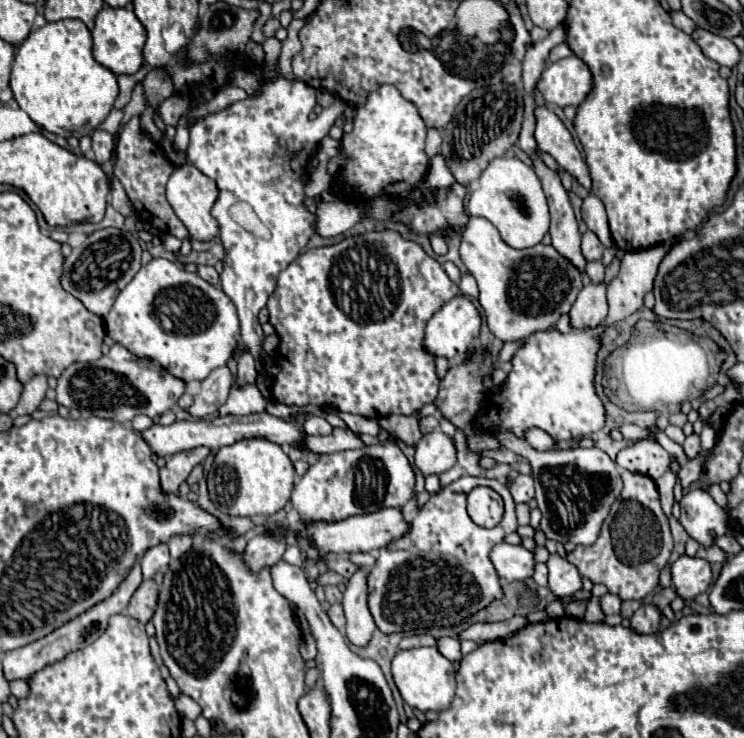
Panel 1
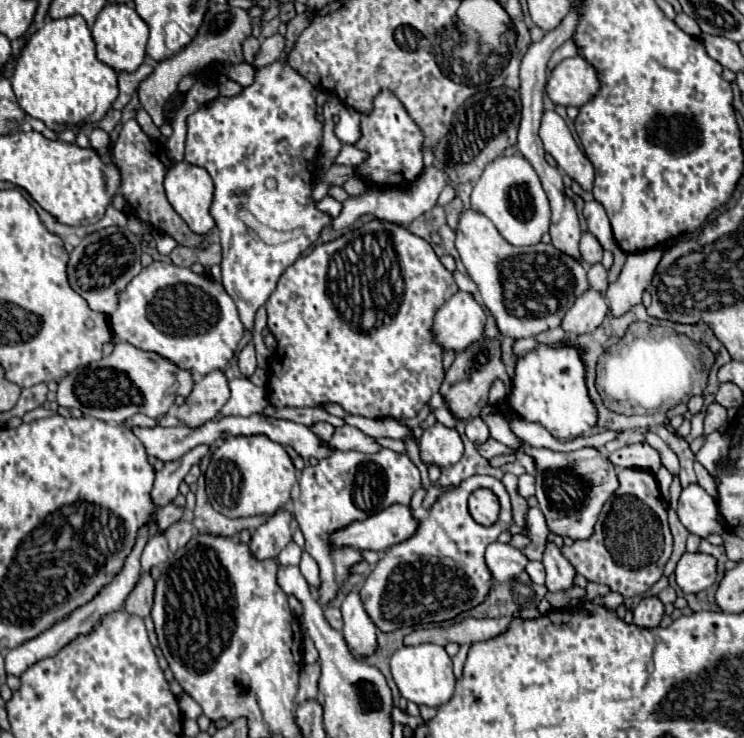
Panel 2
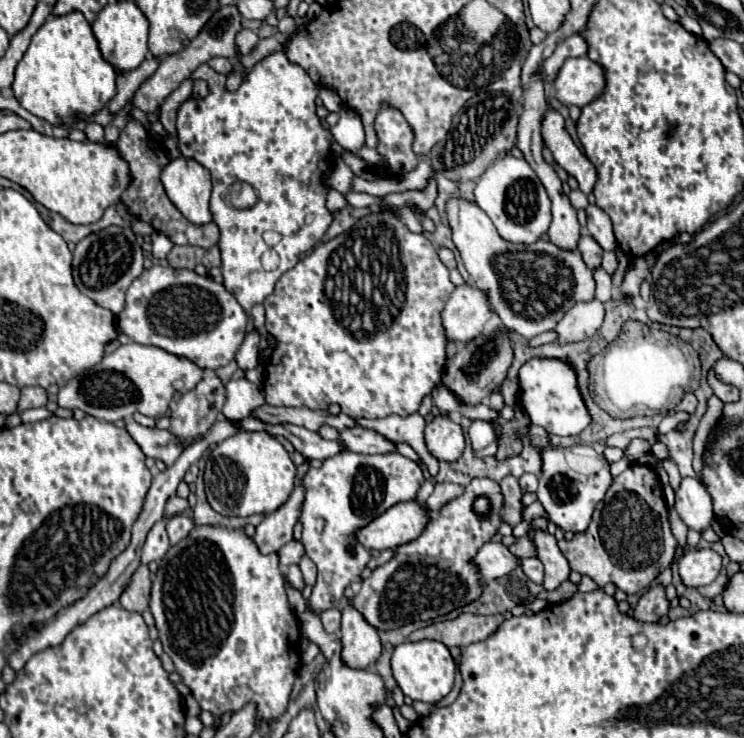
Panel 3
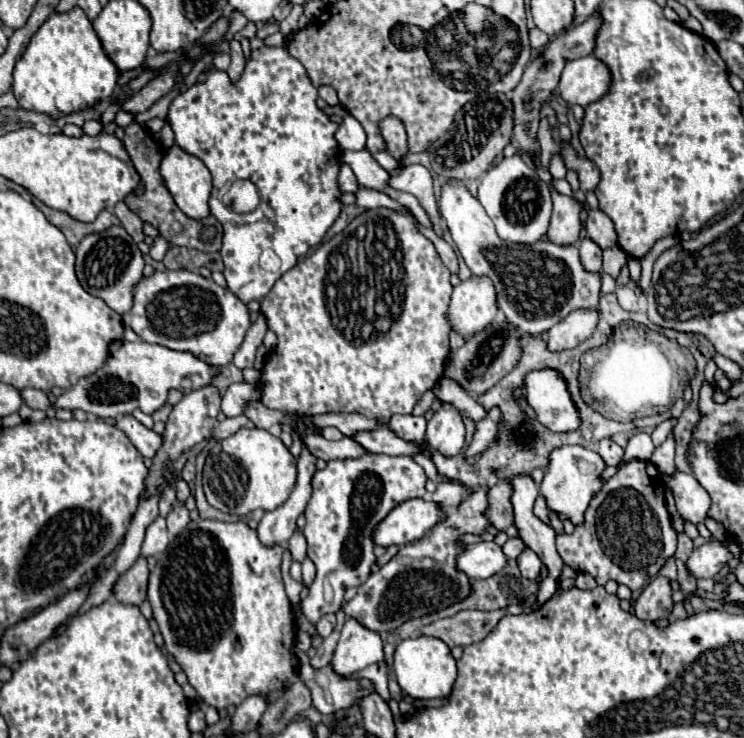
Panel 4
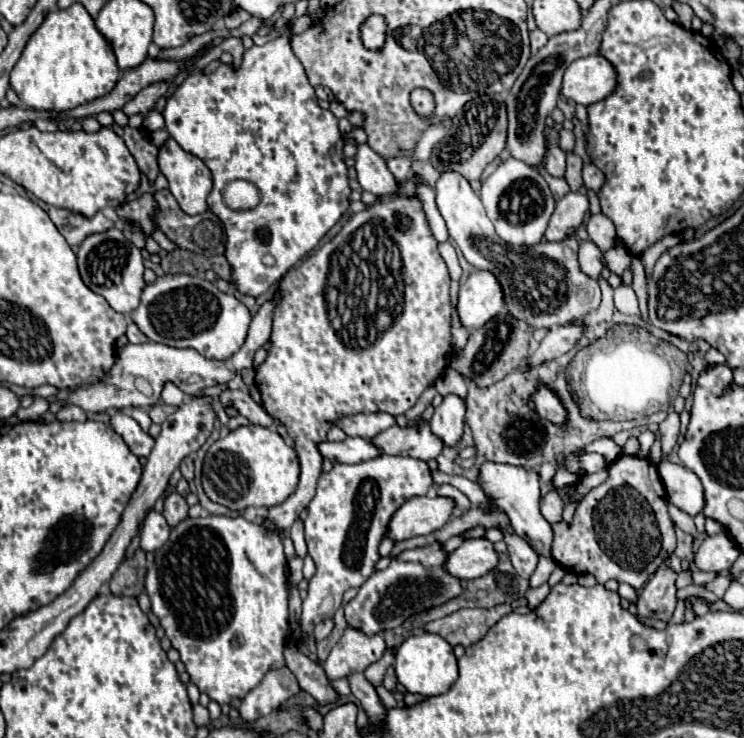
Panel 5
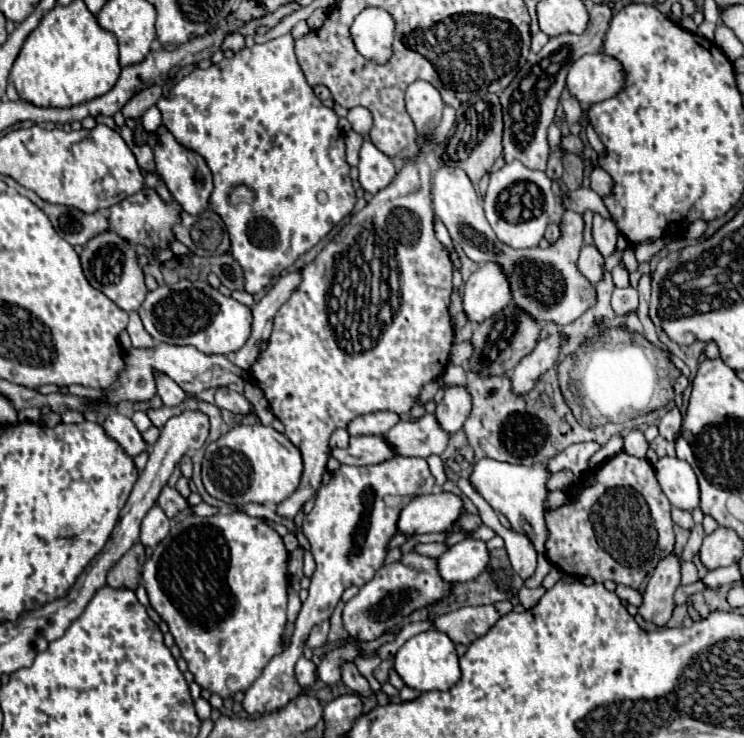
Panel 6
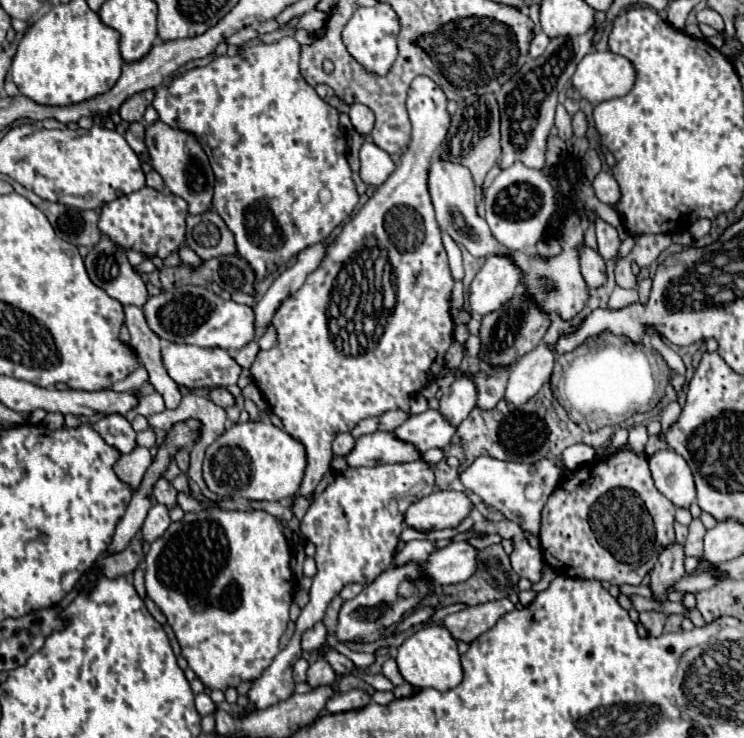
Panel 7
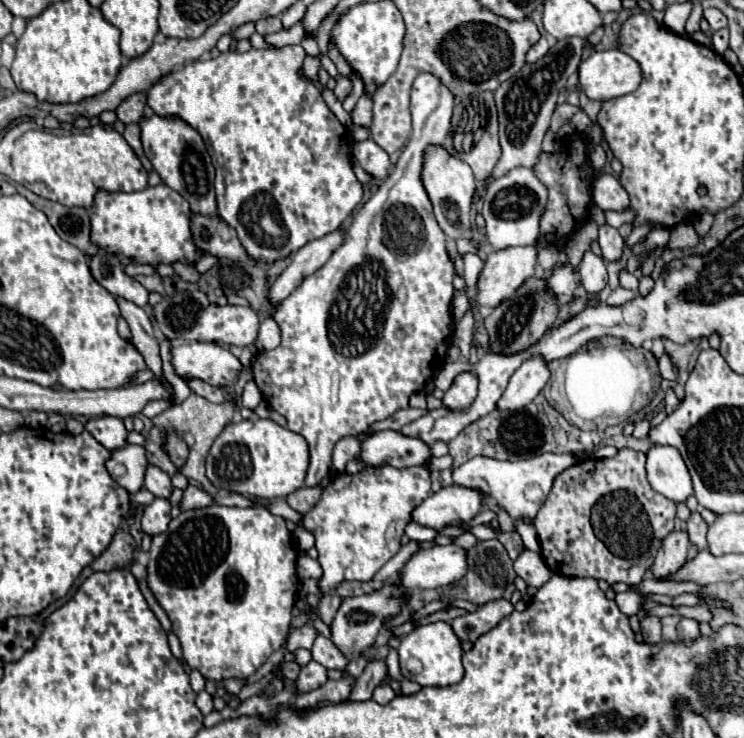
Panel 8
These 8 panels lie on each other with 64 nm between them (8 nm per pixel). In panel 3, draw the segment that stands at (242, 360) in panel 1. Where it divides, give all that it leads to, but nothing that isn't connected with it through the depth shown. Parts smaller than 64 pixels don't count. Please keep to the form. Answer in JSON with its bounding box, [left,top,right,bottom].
[236,330,260,370]

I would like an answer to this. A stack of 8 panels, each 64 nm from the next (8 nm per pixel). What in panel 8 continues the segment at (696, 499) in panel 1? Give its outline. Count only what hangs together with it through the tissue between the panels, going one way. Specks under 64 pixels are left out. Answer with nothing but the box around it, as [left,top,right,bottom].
[646,444,694,502]

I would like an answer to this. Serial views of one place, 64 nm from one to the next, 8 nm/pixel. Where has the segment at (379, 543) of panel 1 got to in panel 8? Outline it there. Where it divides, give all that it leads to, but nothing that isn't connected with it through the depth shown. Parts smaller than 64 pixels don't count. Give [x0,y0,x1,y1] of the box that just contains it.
[412,484,486,530]

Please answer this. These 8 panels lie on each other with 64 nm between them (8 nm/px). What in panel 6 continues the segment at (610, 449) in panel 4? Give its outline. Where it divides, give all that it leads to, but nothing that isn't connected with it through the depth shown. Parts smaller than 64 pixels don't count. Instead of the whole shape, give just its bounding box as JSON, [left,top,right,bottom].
[548,442,600,476]

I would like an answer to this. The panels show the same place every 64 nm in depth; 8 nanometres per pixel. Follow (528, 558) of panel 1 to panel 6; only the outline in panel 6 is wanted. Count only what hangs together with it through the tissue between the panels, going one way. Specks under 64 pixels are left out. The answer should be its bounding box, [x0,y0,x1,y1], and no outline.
[438,540,490,582]

